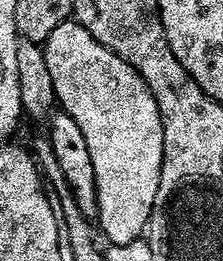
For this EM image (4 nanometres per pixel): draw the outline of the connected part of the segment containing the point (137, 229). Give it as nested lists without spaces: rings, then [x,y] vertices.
[[[72,19],[66,21],[64,25],[61,27],[57,27],[57,31],[53,31],[53,35],[47,41],[45,46],[45,52],[47,55],[47,62],[49,63],[49,75],[53,75],[53,87],[55,88],[55,99],[56,102],[61,106],[62,112],[68,113],[68,115],[76,120],[78,124],[81,126],[81,132],[85,135],[85,140],[89,146],[89,155],[93,158],[93,171],[97,171],[97,195],[99,196],[99,220],[97,222],[98,228],[101,230],[103,228],[103,233],[108,237],[108,242],[111,245],[128,245],[129,243],[133,243],[134,241],[140,240],[148,232],[149,226],[151,224],[151,216],[153,215],[153,207],[157,203],[157,187],[161,187],[161,171],[163,170],[163,157],[165,155],[165,131],[163,130],[163,116],[161,115],[161,111],[157,107],[157,99],[155,96],[149,91],[149,87],[145,83],[145,79],[141,79],[141,75],[137,70],[133,67],[129,67],[129,63],[125,63],[122,59],[119,58],[116,53],[111,53],[104,45],[101,44],[97,39],[93,39],[93,35],[89,35],[89,31],[85,28],[84,25],[79,24],[78,21]]]

